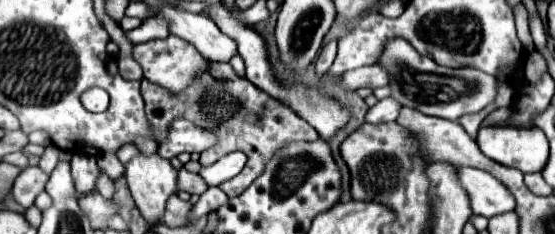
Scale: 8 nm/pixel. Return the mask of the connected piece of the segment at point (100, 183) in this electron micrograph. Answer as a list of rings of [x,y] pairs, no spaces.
[[[99,173],[99,177],[97,177],[97,185],[95,185],[95,189],[101,193],[101,195],[105,195],[105,197],[113,197],[113,191],[115,191],[115,187],[113,187],[113,181],[109,179],[109,175],[107,173]]]

